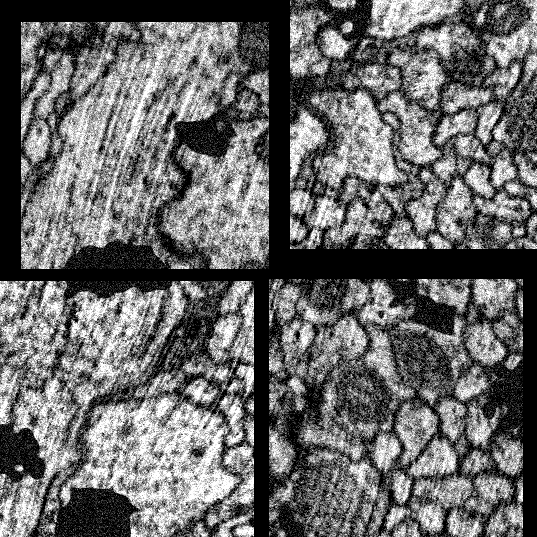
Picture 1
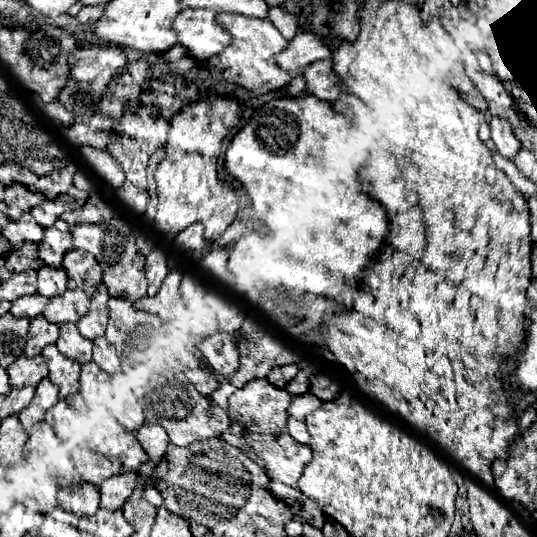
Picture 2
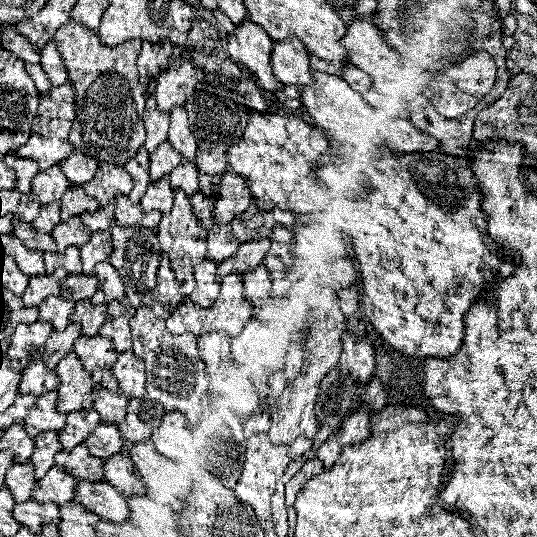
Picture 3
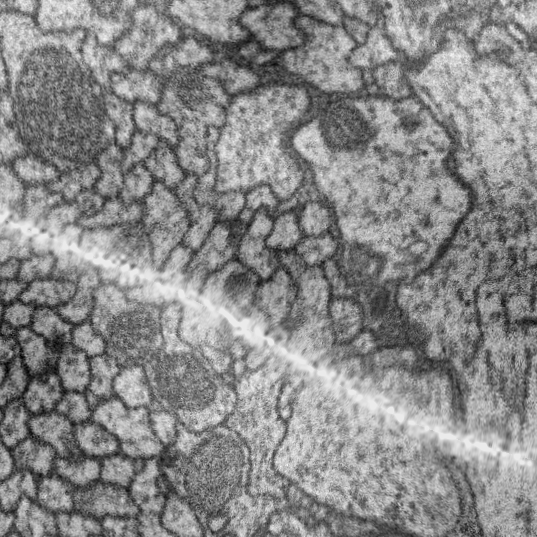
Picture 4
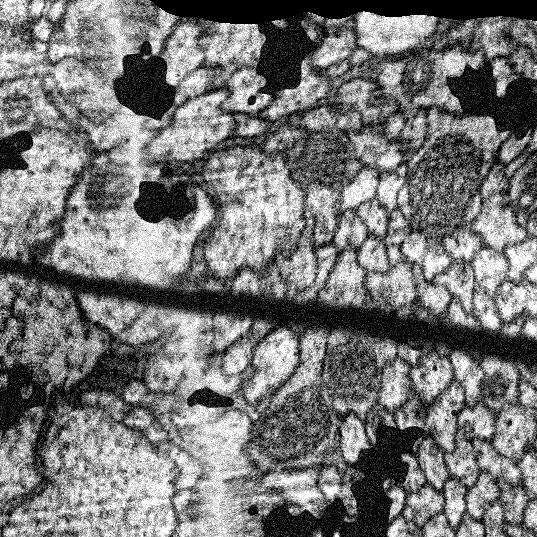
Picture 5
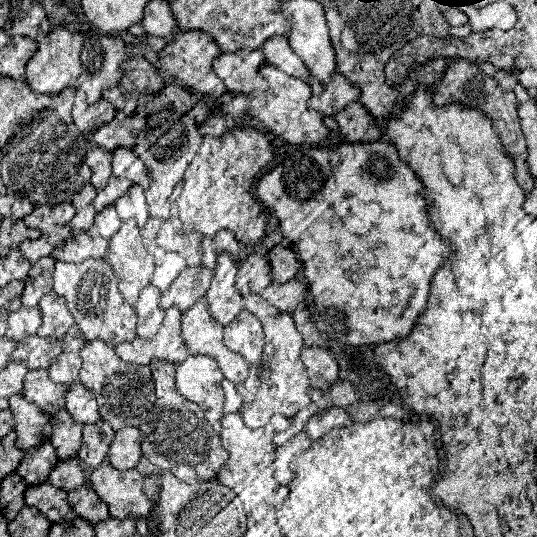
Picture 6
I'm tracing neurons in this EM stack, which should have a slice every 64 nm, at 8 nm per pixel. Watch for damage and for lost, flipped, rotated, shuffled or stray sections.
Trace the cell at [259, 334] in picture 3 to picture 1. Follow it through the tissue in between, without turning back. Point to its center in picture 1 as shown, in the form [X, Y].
[343, 341]

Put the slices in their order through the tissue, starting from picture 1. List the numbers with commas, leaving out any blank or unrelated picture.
1, 2, 4, 6, 5, 3

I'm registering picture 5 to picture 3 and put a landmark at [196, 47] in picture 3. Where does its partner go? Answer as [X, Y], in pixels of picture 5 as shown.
[359, 106]

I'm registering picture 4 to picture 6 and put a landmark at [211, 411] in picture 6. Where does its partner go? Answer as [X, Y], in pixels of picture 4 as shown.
[216, 356]

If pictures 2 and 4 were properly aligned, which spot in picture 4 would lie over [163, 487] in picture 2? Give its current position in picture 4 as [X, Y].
[174, 477]

